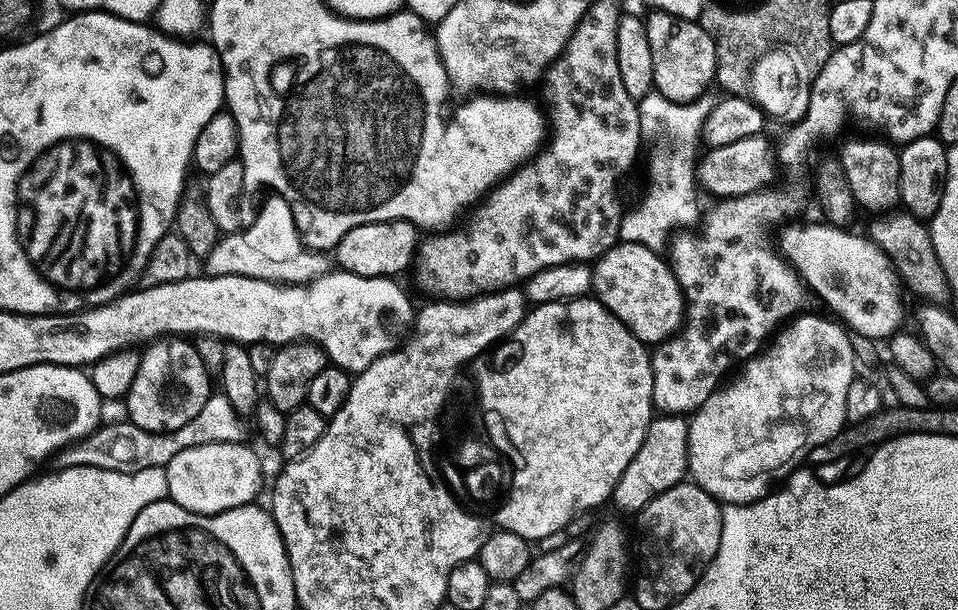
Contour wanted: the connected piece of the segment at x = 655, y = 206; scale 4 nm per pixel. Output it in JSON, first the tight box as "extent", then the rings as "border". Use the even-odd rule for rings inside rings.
{"extent":[619,90,718,252],"border":[[[653,90],[637,101],[641,137],[648,139],[660,136],[673,142],[668,152],[651,162],[648,170],[648,190],[639,206],[621,217],[619,234],[622,242],[634,242],[660,252],[667,247],[672,232],[680,228],[684,229],[678,231],[690,230],[688,228],[694,228],[701,221],[702,207],[698,204],[696,165],[706,118],[718,102],[717,95],[713,94],[707,92],[690,103],[676,103],[671,102],[661,92]]]}

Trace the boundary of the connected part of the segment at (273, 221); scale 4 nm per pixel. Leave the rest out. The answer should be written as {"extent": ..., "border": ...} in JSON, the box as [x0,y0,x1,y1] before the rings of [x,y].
{"extent":[205,195,330,284],"border":[[[278,195],[266,196],[256,218],[249,226],[227,233],[217,241],[214,250],[205,257],[205,271],[215,276],[258,278],[262,281],[308,284],[330,270],[330,260],[323,251],[310,249],[300,237],[289,203]]]}

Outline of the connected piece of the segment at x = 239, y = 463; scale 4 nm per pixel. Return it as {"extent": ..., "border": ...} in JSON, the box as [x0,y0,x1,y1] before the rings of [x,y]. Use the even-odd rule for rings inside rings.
{"extent":[164,442,260,516],"border":[[[218,442],[212,445],[190,446],[180,454],[175,454],[164,468],[168,483],[167,499],[203,516],[212,516],[216,512],[225,512],[243,504],[253,503],[260,492],[260,460],[256,457],[255,450],[247,448],[246,445],[244,442],[237,444]]]}

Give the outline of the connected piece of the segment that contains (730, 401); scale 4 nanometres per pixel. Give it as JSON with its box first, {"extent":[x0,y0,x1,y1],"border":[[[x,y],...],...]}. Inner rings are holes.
{"extent":[688,314,858,504],"border":[[[800,314],[791,322],[785,323],[771,337],[767,346],[761,348],[755,356],[743,361],[739,371],[727,382],[721,383],[716,392],[710,394],[710,398],[706,398],[706,402],[702,402],[702,406],[691,413],[688,420],[688,476],[698,487],[706,490],[724,504],[753,504],[755,500],[761,500],[763,496],[773,491],[777,482],[783,481],[788,473],[799,465],[796,464],[799,460],[803,461],[808,452],[814,450],[814,446],[822,446],[845,431],[846,423],[844,424],[844,419],[849,419],[850,416],[850,413],[846,410],[846,393],[850,390],[853,380],[857,379],[856,364],[858,364],[858,358],[851,350],[848,332],[839,323],[836,323],[827,315],[824,316],[803,316],[803,314]]]}

